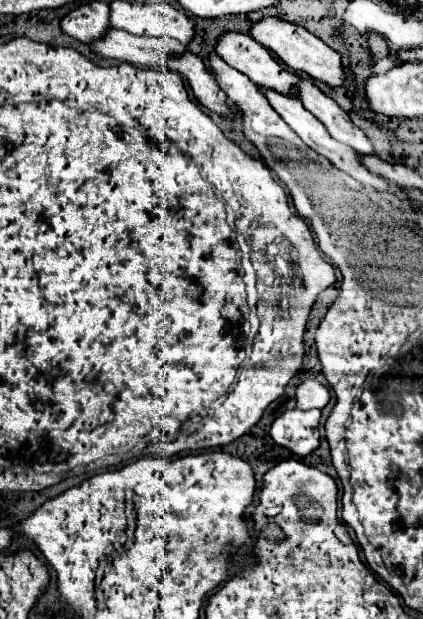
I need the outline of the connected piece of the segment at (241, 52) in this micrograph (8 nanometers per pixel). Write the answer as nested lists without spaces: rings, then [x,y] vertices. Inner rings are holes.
[[[228,31],[228,35],[220,37],[216,43],[216,53],[234,69],[248,75],[256,85],[264,85],[276,89],[284,95],[296,95],[292,85],[296,83],[296,75],[282,69],[270,55],[270,51],[256,43],[252,37]]]

